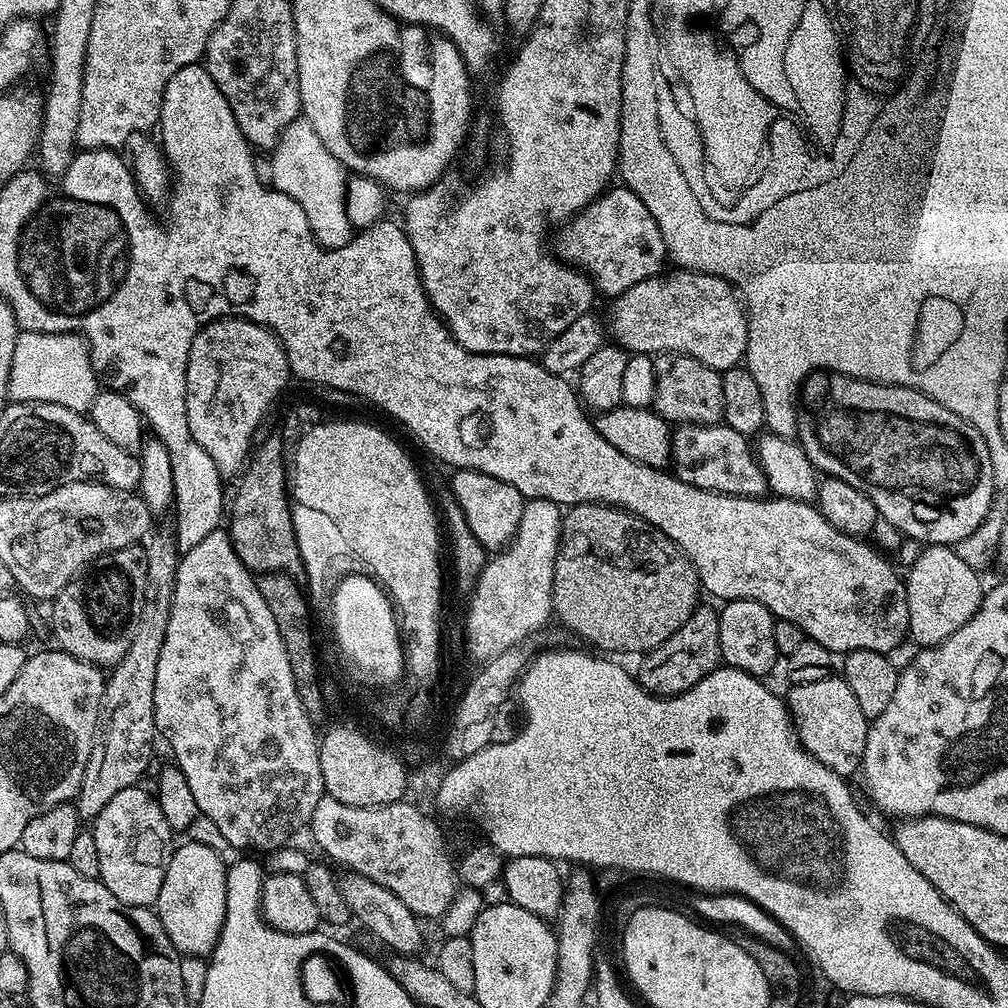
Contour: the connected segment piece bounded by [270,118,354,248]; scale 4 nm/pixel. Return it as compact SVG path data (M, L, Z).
M303 118L290 122L276 147L271 149L270 161L273 166L271 187L294 198L294 202L302 206L316 241L323 248L341 248L349 244L354 235L347 210L350 176L338 158L334 158L334 154L322 146L322 138L314 134L314 126L310 126L310 122Z

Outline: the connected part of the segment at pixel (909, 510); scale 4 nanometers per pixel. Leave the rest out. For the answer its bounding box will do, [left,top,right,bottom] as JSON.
[795,372,997,546]

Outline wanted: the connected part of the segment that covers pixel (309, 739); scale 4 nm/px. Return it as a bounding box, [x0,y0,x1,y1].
[154,530,326,854]

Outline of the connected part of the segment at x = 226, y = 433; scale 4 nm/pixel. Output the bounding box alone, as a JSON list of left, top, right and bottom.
[186,316,290,478]

